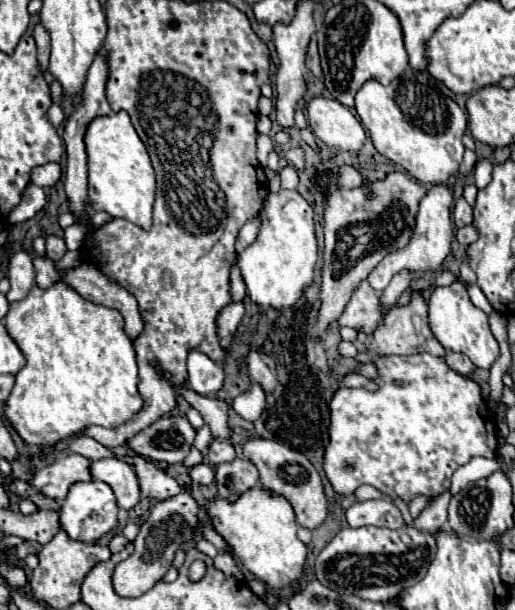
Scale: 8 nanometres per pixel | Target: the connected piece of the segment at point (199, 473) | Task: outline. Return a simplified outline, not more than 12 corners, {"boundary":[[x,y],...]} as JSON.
{"boundary":[[208,464],[190,468],[190,478],[200,486],[214,484]]}

